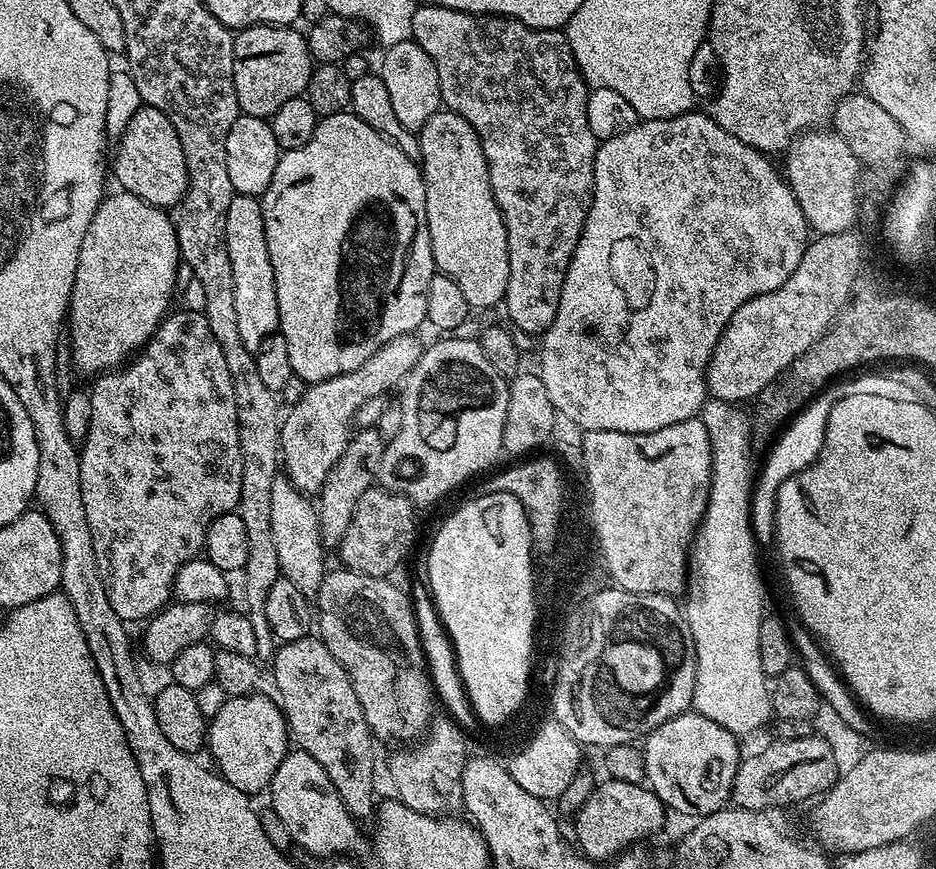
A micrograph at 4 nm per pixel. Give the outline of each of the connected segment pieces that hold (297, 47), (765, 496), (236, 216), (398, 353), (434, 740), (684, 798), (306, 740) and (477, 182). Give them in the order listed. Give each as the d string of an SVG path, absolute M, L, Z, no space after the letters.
M253 24L251 28L242 28L235 33L232 73L243 115L270 118L278 106L307 93L314 61L307 39L299 36L296 30L292 26Z
M841 382L829 383L819 396L813 397L808 404L804 406L786 425L785 428L777 435L778 440L775 442L772 450L769 452L766 462L760 472L758 472L754 487L752 489L751 498L751 526L752 536L755 538L759 547L771 547L775 543L776 536L776 510L777 510L777 492L782 486L782 482L789 477L795 476L806 468L806 466L816 460L821 452L822 446L825 444L826 422L829 421L829 416L835 411L838 402L851 397L852 389Z
M233 195L230 210L226 210L226 250L230 250L230 266L234 266L238 331L242 343L255 354L265 338L280 327L274 266L270 266L270 250L266 250L266 226L257 197Z
M409 334L394 338L382 346L358 370L350 374L335 376L317 384L308 384L302 398L283 413L280 421L280 454L283 475L300 492L319 493L330 470L342 458L349 440L354 435L354 421L362 402L375 396L384 396L392 387L408 379L410 370L418 366L425 345L420 344L419 335Z
M436 714L422 742L407 750L396 750L388 760L388 776L396 787L395 795L400 803L427 816L448 818L459 813L464 806L462 770L470 755L464 739L464 729L459 728L447 714Z
M689 710L643 737L646 784L669 809L699 818L714 814L729 803L735 774L742 759L741 741L701 712Z
M310 634L306 638L280 644L273 653L270 667L272 667L272 680L276 683L275 695L284 710L284 718L288 722L288 730L295 747L310 754L310 758L314 758L314 762L318 762L318 766L326 770L334 790L338 790L338 798L342 798L353 820L363 822L368 815L369 819L374 812L372 795L376 792L375 746L377 745L366 722L366 714L362 714L362 702L358 702L358 694L354 694L354 686L346 670L338 662L338 658L334 658L330 653L323 640Z
M441 110L434 113L418 129L420 138L421 172L426 186L426 226L430 230L430 246L434 254L437 273L448 276L458 290L462 290L469 309L492 308L503 301L507 282L510 279L508 235L494 190L490 186L488 163L480 145L478 134L457 112Z

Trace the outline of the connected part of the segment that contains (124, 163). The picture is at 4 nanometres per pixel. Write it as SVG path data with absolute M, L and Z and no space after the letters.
M141 106L130 118L129 124L118 139L116 144L116 157L111 157L110 168L116 171L116 180L121 189L146 202L150 202L155 208L165 210L175 209L180 199L186 194L188 189L188 166L186 164L186 154L182 148L182 138L178 138L178 130L174 130L174 122L162 110Z

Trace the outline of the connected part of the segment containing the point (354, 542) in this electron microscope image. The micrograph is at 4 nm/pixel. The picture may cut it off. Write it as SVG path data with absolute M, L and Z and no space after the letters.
M374 486L358 498L358 510L350 522L350 530L342 538L339 563L350 572L387 577L404 560L416 540L417 509L404 496Z

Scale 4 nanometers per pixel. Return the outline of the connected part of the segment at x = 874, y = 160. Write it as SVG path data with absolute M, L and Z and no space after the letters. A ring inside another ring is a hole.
M852 92L836 105L833 112L832 128L855 151L861 167L871 171L863 177L861 199L870 206L883 207L890 198L895 186L905 179L908 169L906 160L908 148L907 136L898 122L882 106L878 106L863 92Z

